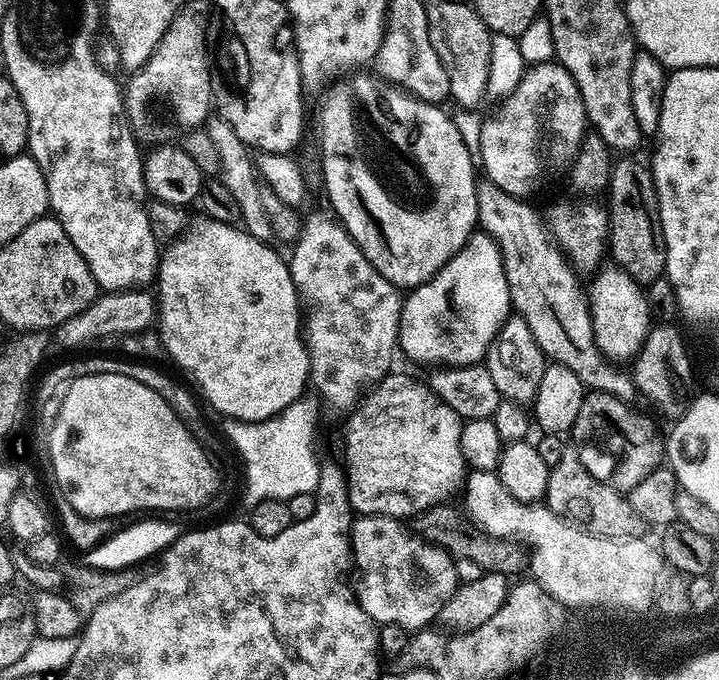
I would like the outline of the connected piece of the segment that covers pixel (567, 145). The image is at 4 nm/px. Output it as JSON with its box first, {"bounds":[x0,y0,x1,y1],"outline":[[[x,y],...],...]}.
{"bounds":[479,62,589,198],"outline":[[[559,62],[531,65],[525,71],[518,86],[503,97],[504,105],[493,120],[484,120],[480,126],[479,163],[489,181],[497,184],[506,194],[517,198],[532,198],[532,195],[551,178],[555,172],[563,173],[578,154],[589,127],[588,115],[582,102],[582,94]]]}

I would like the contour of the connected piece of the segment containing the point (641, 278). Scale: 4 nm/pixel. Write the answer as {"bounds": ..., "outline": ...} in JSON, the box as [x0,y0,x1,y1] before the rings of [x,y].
{"bounds":[606,158,666,286],"outline":[[[620,158],[613,163],[612,173],[608,178],[606,197],[606,211],[608,213],[608,238],[610,245],[610,256],[613,256],[615,265],[626,270],[630,278],[634,278],[642,286],[649,286],[656,279],[663,277],[666,272],[666,246],[664,235],[660,225],[660,203],[656,197],[656,187],[652,181],[652,174],[647,163],[639,164],[632,158]]]}

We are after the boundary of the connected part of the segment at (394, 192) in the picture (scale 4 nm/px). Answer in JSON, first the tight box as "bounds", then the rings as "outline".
{"bounds":[316,75,480,290],"outline":[[[379,75],[372,76],[344,76],[341,80],[336,80],[324,92],[324,97],[320,100],[320,109],[316,112],[316,128],[320,131],[320,168],[324,171],[324,188],[328,191],[328,200],[331,211],[337,220],[344,225],[345,230],[352,235],[354,242],[366,254],[366,258],[372,263],[384,278],[391,284],[396,285],[401,290],[411,290],[420,284],[426,283],[428,279],[454,254],[458,254],[468,244],[468,239],[473,232],[477,231],[480,215],[478,214],[478,198],[476,189],[478,179],[478,168],[474,163],[474,154],[462,142],[460,125],[455,119],[451,120],[440,104],[431,104],[425,100],[404,91],[403,88],[391,84],[388,80]]]}

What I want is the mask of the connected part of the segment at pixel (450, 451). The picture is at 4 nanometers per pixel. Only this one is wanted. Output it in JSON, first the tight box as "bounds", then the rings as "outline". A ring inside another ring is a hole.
{"bounds":[342,374,466,518],"outline":[[[389,374],[379,381],[371,389],[372,392],[363,397],[351,409],[352,417],[348,420],[348,425],[344,428],[344,462],[342,468],[346,473],[348,482],[348,500],[352,503],[353,513],[361,516],[395,516],[397,518],[415,518],[420,513],[425,512],[427,508],[435,508],[443,505],[447,496],[452,496],[464,484],[464,472],[466,473],[466,465],[462,458],[462,446],[460,439],[462,438],[462,426],[464,420],[450,406],[446,406],[446,402],[442,402],[442,398],[438,398],[425,383],[411,380],[408,376],[396,376],[397,374]]]}

